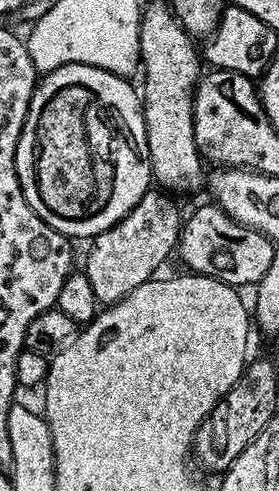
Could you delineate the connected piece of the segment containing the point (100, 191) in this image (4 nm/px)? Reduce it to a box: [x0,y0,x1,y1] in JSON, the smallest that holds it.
[17,64,153,239]

